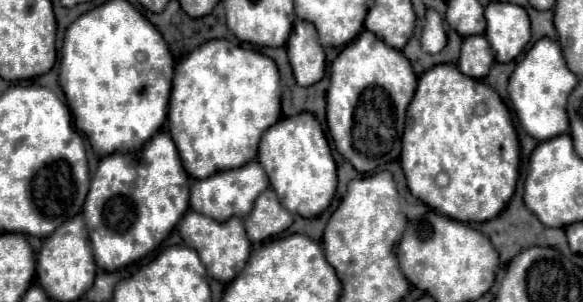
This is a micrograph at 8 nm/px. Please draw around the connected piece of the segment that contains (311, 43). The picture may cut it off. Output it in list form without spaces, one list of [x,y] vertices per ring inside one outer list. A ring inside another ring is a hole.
[[[295,20],[287,40],[287,56],[299,86],[311,86],[325,74],[325,52],[317,40],[317,30],[311,22]]]

